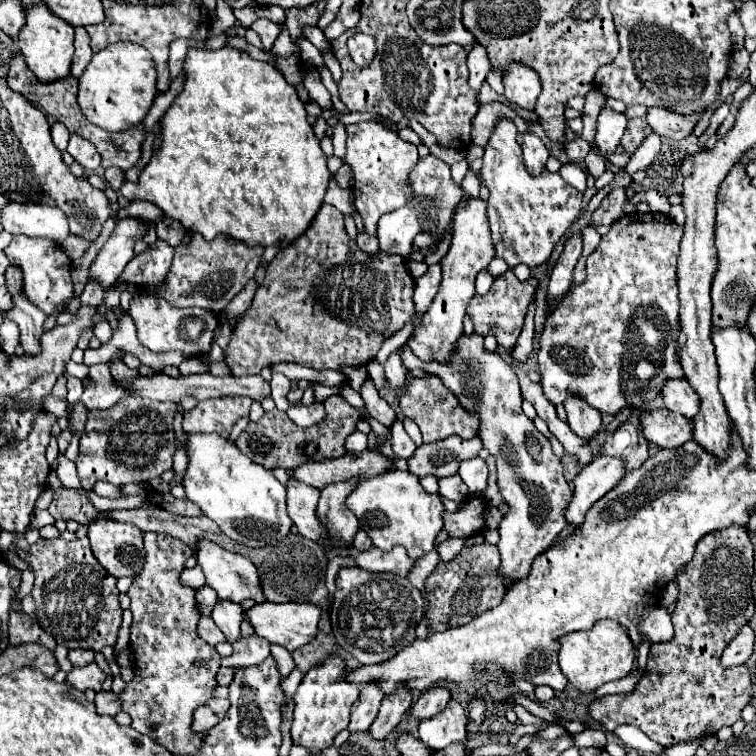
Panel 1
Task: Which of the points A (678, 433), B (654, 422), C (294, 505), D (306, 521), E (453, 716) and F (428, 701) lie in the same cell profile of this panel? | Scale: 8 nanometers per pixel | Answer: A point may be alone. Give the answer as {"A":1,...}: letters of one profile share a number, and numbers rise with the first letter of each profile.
{"A":1,"B":1,"C":2,"D":2,"E":3,"F":4}

